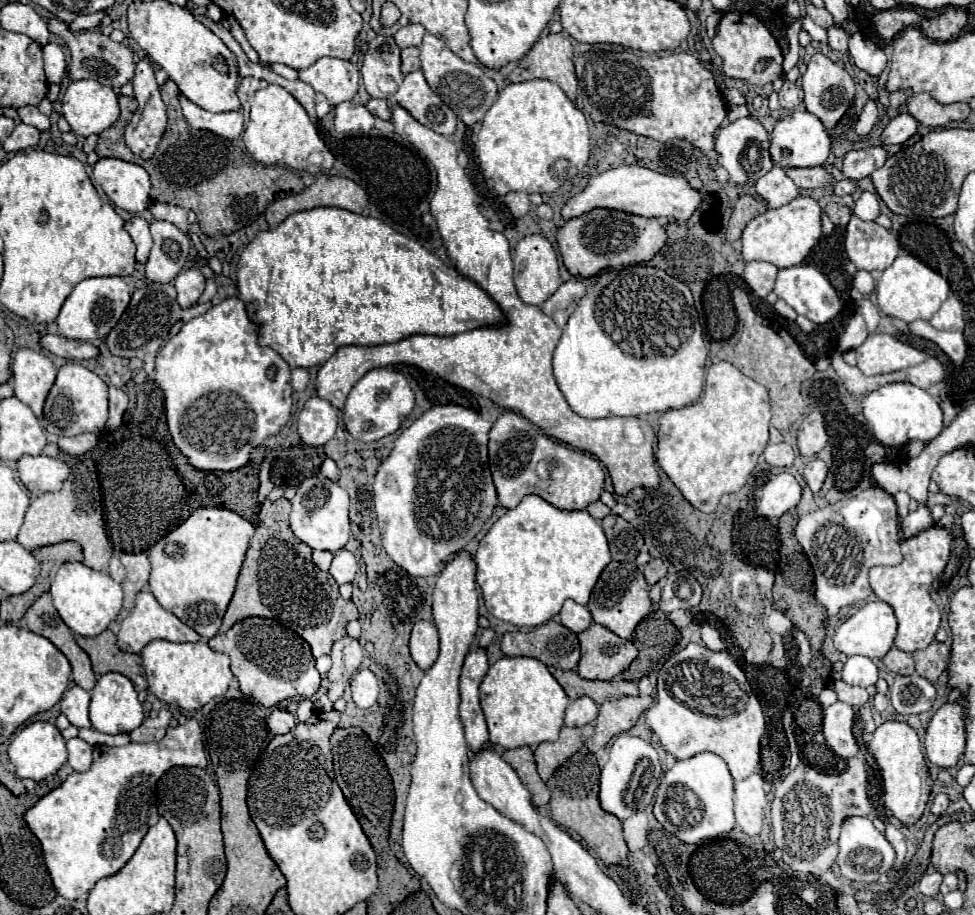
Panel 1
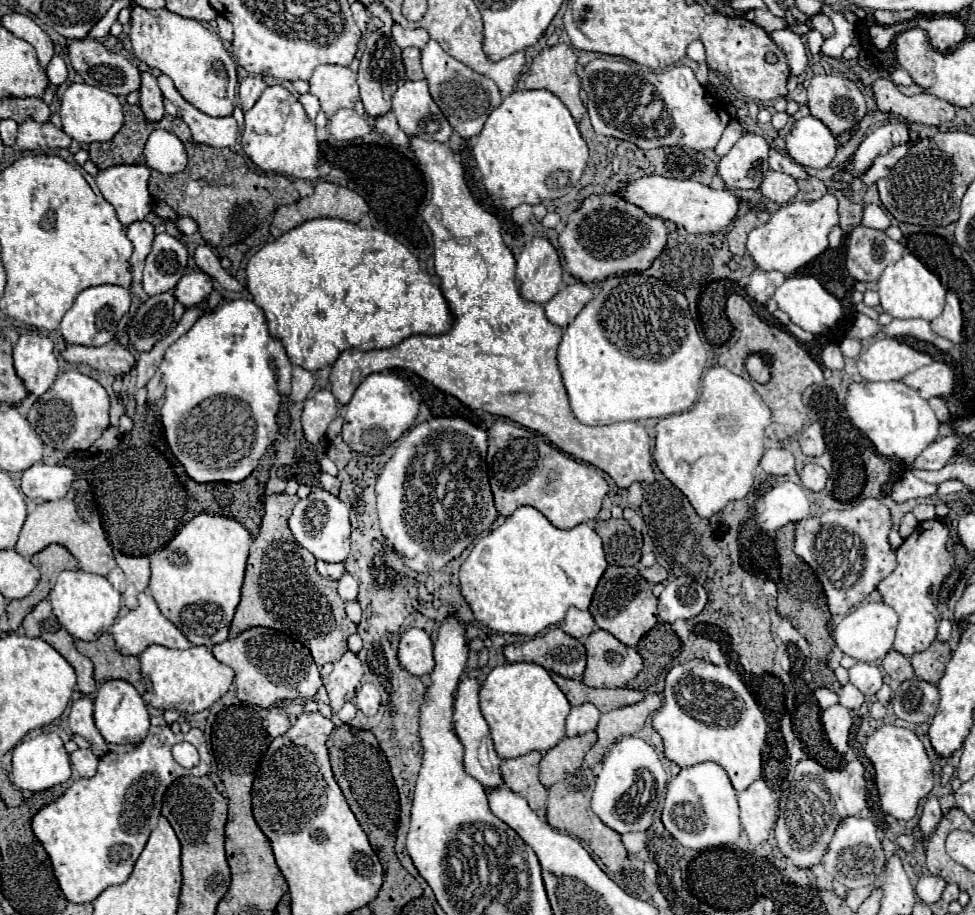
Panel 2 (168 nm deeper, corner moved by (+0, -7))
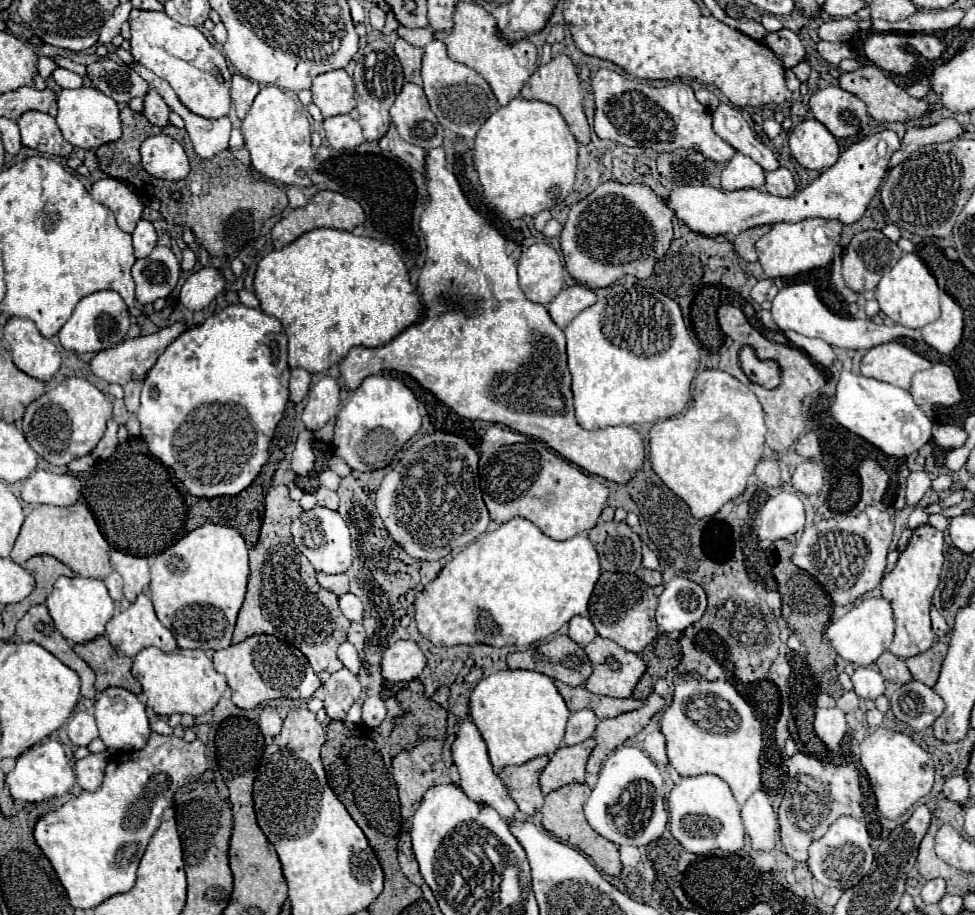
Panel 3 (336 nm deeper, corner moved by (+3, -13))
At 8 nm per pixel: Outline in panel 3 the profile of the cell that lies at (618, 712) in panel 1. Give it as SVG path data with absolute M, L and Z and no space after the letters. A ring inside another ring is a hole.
M653 692L639 710L625 712L625 714L615 716L615 718L605 718L605 720L601 720L601 722L597 724L597 730L595 730L597 746L593 748L591 758L589 758L589 762L587 762L587 772L589 772L589 774L597 774L597 772L601 770L603 760L605 760L615 748L619 748L627 738L637 736L637 734L649 724L649 720L651 720L657 712L661 712L663 708L665 708L663 696L659 696L659 694Z

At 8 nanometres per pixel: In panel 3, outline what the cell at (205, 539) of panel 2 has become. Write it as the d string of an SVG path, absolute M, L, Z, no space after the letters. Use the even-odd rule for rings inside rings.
M203 524L155 556L149 588L157 618L173 632L179 648L221 650L231 644L247 578L249 562L243 536L229 526Z

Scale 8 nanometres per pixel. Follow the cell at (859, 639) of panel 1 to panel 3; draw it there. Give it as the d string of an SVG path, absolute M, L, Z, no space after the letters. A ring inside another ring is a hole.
M863 598L845 616L833 620L827 626L825 638L831 642L831 646L843 660L857 666L869 666L889 648L893 640L893 630L895 630L895 622L891 612L891 602L885 598Z

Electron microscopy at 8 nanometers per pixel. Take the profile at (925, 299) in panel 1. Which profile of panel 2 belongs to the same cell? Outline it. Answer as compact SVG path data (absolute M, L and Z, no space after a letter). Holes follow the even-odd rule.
M906 254L902 260L884 270L878 280L878 294L882 310L892 318L922 318L930 322L944 310L946 288L940 284L938 276L932 274L916 256Z

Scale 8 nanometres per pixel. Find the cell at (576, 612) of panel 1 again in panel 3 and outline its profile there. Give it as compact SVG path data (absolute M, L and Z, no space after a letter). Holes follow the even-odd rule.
M573 616L571 622L569 622L569 632L567 634L579 646L587 646L597 636L597 630L595 630L595 626L593 626L593 622L589 618L585 618L585 616Z

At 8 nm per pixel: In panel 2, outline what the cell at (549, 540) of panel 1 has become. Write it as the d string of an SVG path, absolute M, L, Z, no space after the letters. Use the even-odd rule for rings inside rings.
M520 506L512 516L506 518L504 524L474 544L470 556L460 566L460 588L464 598L470 602L478 622L486 624L494 632L534 636L548 626L562 622L570 606L588 610L596 584L606 568L608 562L604 556L602 540L590 524L582 522L570 530L562 530L556 528L536 508Z

